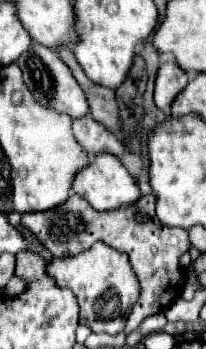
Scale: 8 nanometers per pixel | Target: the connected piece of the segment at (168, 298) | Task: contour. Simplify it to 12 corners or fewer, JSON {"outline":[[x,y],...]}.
{"outline":[[74,193],[26,227],[58,259],[96,241],[124,251],[142,293],[132,333],[182,295],[188,231],[154,195],[96,211]]}

